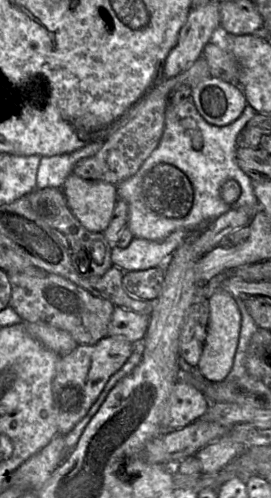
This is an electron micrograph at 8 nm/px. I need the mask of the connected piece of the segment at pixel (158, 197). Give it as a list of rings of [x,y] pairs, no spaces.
[[[166,163],[154,166],[145,175],[142,193],[150,208],[167,218],[185,217],[192,209],[194,201],[194,192],[188,177],[177,167]]]

